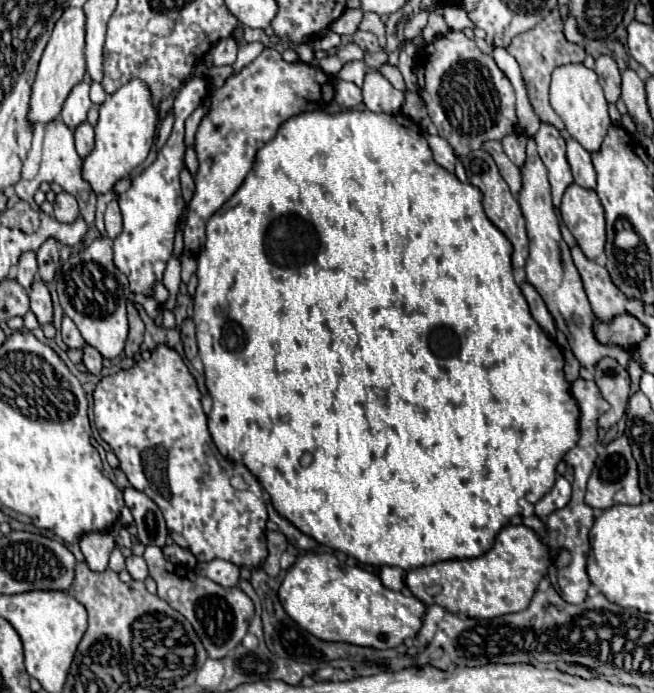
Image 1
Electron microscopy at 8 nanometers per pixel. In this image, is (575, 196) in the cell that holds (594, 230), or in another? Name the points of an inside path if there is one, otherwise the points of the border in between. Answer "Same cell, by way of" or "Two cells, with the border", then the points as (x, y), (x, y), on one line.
Same cell, by way of (589, 218)

